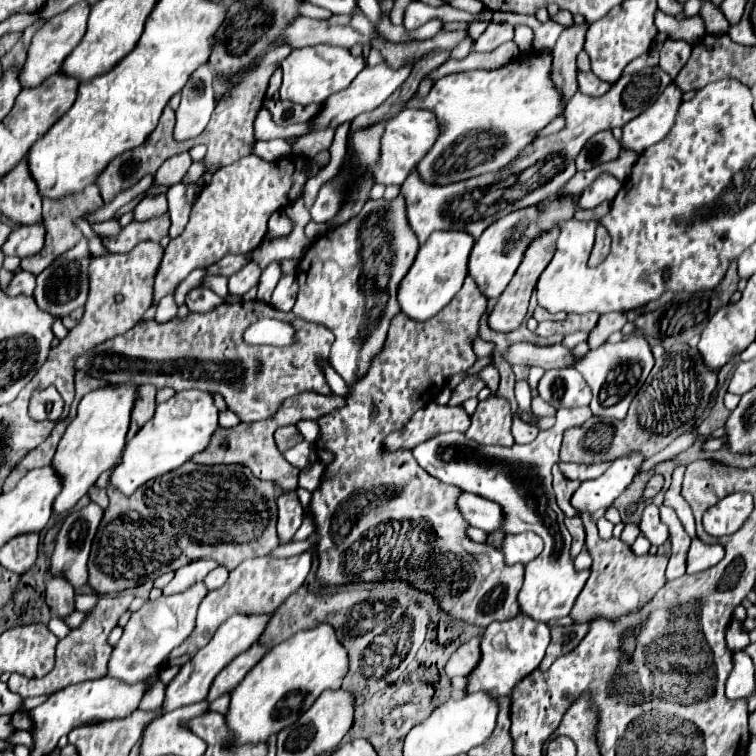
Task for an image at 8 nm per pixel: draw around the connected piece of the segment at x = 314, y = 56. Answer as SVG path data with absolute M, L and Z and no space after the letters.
M316 45L316 47L302 47L294 49L282 61L284 81L280 87L280 99L288 99L292 103L310 105L310 103L324 103L332 93L342 91L350 85L350 81L364 69L362 57L352 57L350 51L332 45Z

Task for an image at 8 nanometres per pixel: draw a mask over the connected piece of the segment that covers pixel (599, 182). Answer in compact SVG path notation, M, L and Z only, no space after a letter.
M602 173L590 187L586 187L582 191L578 207L592 209L592 207L600 205L602 201L612 201L616 197L616 193L620 191L620 187L622 187L622 181L618 181L610 173Z

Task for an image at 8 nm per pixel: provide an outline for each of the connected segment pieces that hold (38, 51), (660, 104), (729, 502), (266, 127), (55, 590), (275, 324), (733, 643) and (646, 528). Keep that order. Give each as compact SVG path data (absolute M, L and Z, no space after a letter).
M82 1L74 7L70 7L68 11L52 17L50 21L44 23L44 27L34 35L32 43L30 43L30 49L28 49L28 57L26 57L26 63L24 67L20 69L20 85L22 89L30 89L30 87L38 87L46 77L54 75L62 61L70 55L70 51L78 45L78 41L82 39L84 31L86 31L86 19L88 19L88 13L90 13L90 5L88 1Z
M668 85L654 105L650 105L644 113L640 113L638 117L634 117L630 123L624 125L620 141L622 147L642 153L650 145L664 139L664 135L670 133L670 129L676 123L680 105L682 105L682 91L678 91L676 85Z
M730 493L704 513L704 529L714 537L732 535L746 523L752 511L754 501L750 493Z
M262 107L254 119L254 137L256 139L286 139L286 137L300 137L306 135L306 125L292 125L292 127L282 127L278 123L274 123L270 111L266 107Z
M54 577L46 583L46 603L52 609L52 613L58 615L60 619L74 613L74 597L76 593L64 579Z
M260 319L246 329L244 341L248 345L284 347L292 343L292 335L294 335L294 329L288 323L282 323L276 319Z
M732 619L732 623L726 629L726 643L732 651L742 651L742 647L746 647L750 643L748 631L744 627L744 621L740 619Z
M648 503L648 505L644 507L642 521L640 521L640 529L642 529L644 537L650 541L650 545L662 545L662 543L668 539L668 529L666 529L666 525L660 521L658 505Z

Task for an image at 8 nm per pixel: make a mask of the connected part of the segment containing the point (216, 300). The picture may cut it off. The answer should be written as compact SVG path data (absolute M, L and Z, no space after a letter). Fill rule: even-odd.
M196 287L188 293L188 309L192 313L206 313L222 303L224 303L224 299L206 287Z

